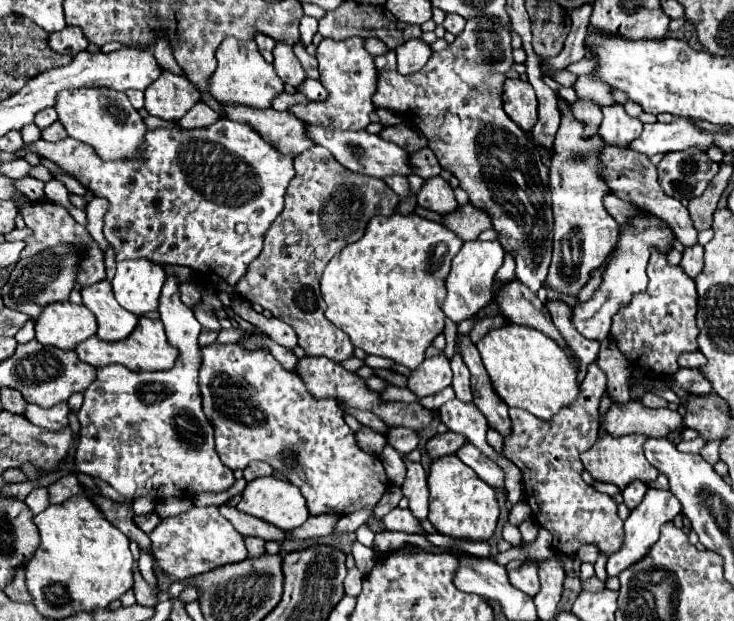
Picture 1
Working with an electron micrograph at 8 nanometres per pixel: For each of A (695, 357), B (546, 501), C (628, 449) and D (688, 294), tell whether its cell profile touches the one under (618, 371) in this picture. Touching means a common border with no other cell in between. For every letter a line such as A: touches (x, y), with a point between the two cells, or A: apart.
A: apart
B: touches (604, 374)
C: apart
D: touches (620, 351)

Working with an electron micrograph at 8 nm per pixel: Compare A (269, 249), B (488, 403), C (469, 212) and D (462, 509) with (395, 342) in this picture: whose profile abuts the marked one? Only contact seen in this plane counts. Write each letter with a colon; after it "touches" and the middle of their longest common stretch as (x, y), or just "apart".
A: touches (325, 269)
B: apart
C: touches (453, 232)
D: apart

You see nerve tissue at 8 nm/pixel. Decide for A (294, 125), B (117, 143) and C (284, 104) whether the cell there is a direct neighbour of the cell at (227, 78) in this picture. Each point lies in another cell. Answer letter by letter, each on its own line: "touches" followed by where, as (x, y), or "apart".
A: touches (247, 105)
B: apart
C: touches (274, 97)

